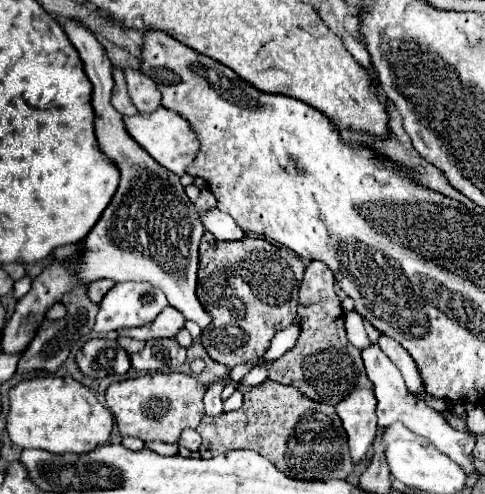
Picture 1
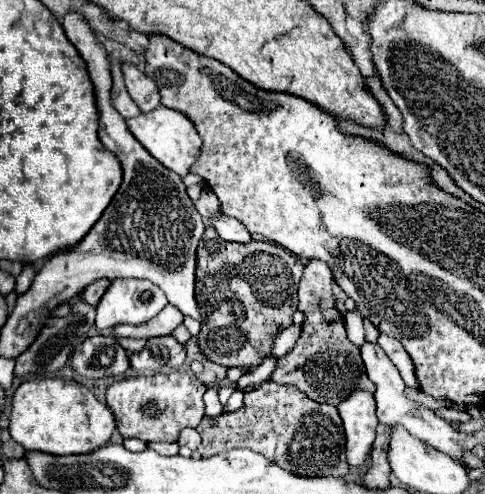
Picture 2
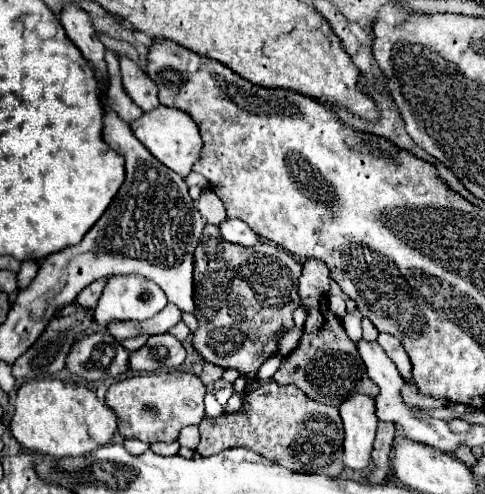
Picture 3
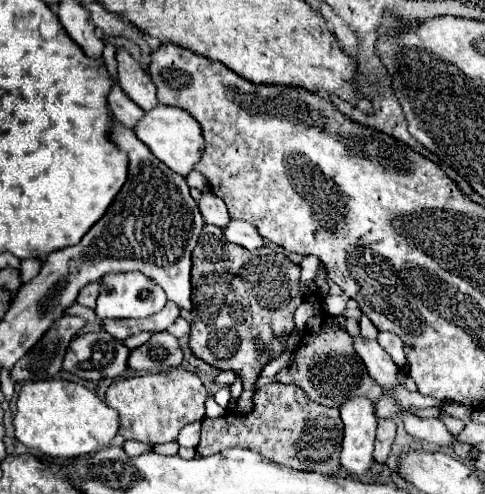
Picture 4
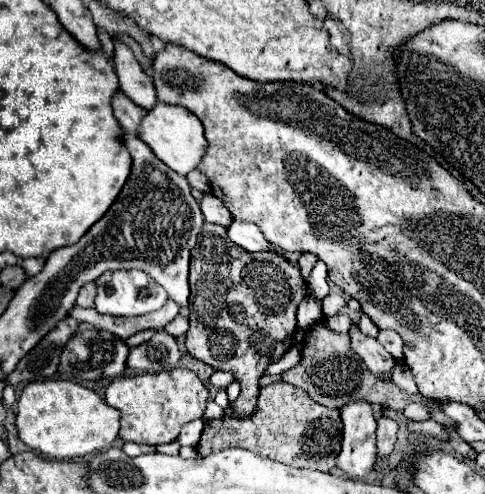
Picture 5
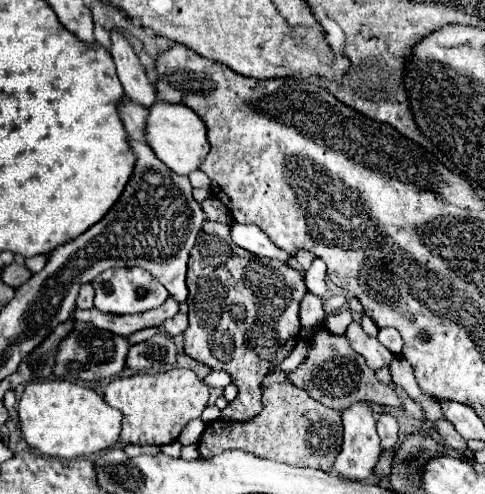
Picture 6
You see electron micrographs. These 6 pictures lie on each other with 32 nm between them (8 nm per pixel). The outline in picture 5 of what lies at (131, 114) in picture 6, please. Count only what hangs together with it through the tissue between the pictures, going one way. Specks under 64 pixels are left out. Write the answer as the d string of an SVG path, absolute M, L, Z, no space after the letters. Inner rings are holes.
M120 90L116 92L116 96L112 96L112 108L114 108L114 116L120 122L120 126L132 134L138 134L138 126L146 110L140 108L138 104L132 104L132 100L128 100Z

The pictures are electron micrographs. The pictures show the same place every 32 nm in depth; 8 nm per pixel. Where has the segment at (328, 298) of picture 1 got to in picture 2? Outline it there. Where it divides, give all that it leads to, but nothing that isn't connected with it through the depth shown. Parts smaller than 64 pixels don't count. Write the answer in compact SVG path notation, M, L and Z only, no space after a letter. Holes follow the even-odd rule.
M310 260L304 268L304 276L298 288L298 310L304 314L302 334L296 346L282 358L278 358L274 372L270 378L276 384L290 384L304 392L308 398L324 404L338 406L344 398L348 398L354 390L374 392L376 386L368 380L364 372L364 362L360 358L360 350L350 344L344 330L342 314L336 310L336 296L332 294L332 272L328 264L320 260Z

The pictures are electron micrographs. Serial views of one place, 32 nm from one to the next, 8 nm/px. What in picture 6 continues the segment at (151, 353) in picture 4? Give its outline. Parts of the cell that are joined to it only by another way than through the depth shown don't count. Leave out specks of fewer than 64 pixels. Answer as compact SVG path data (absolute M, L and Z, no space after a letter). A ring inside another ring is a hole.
M162 334L142 342L134 344L128 352L126 366L138 372L156 374L166 368L172 368L176 364L176 346L172 338L166 338Z

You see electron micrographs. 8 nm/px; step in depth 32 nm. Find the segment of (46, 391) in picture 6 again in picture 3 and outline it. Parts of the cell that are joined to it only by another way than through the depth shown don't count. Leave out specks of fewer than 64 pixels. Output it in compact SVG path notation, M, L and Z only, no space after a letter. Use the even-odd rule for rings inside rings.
M56 378L32 380L24 382L16 392L10 432L30 452L56 458L80 456L106 446L112 440L116 432L116 414L86 386L74 382L64 384Z

